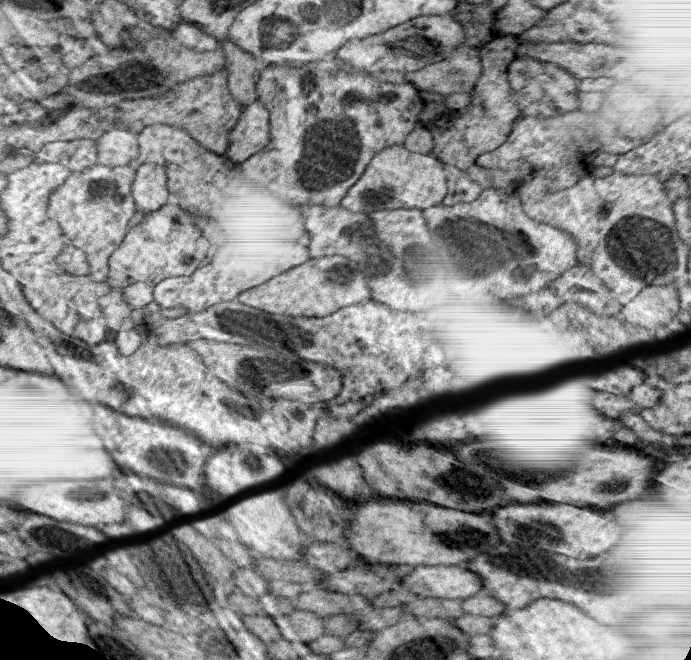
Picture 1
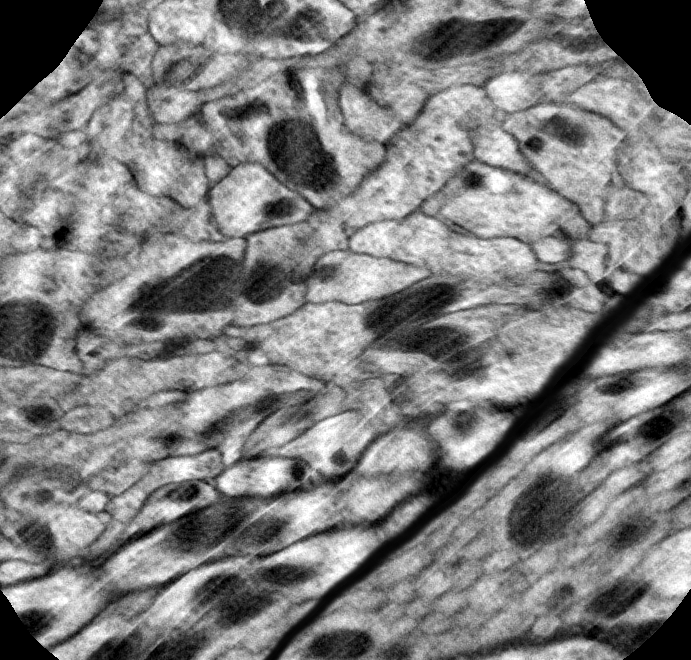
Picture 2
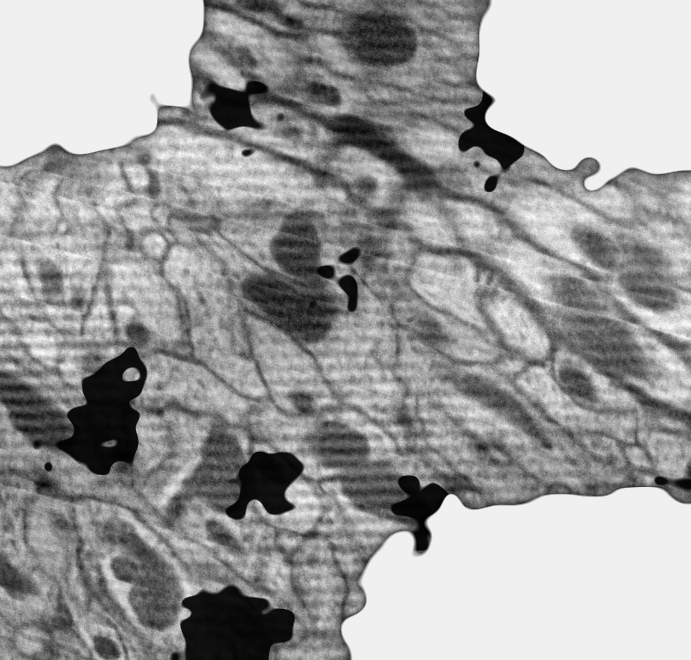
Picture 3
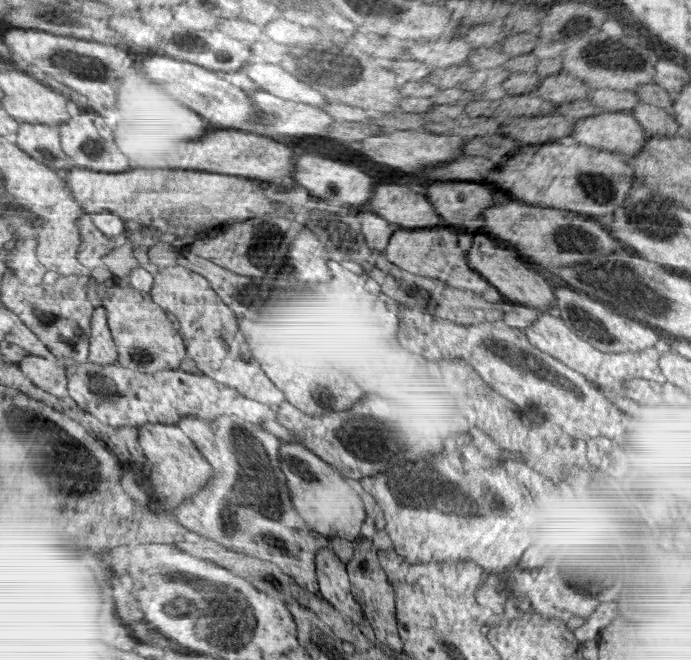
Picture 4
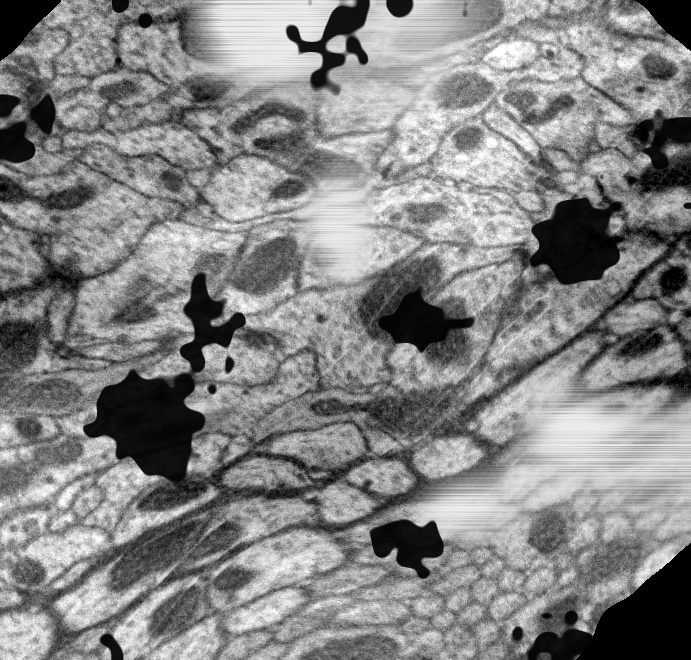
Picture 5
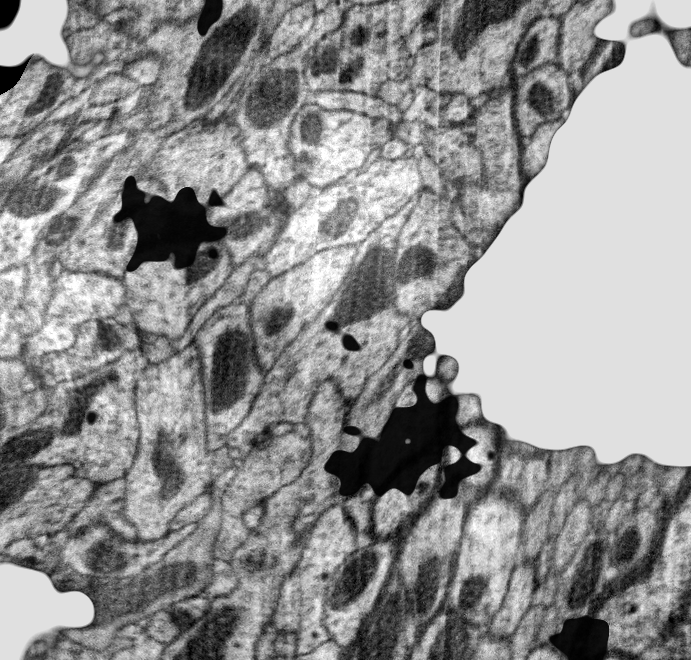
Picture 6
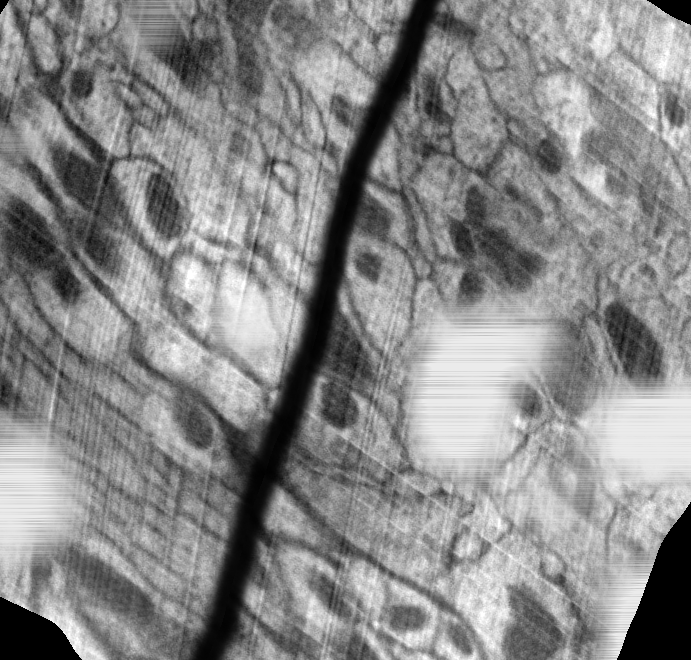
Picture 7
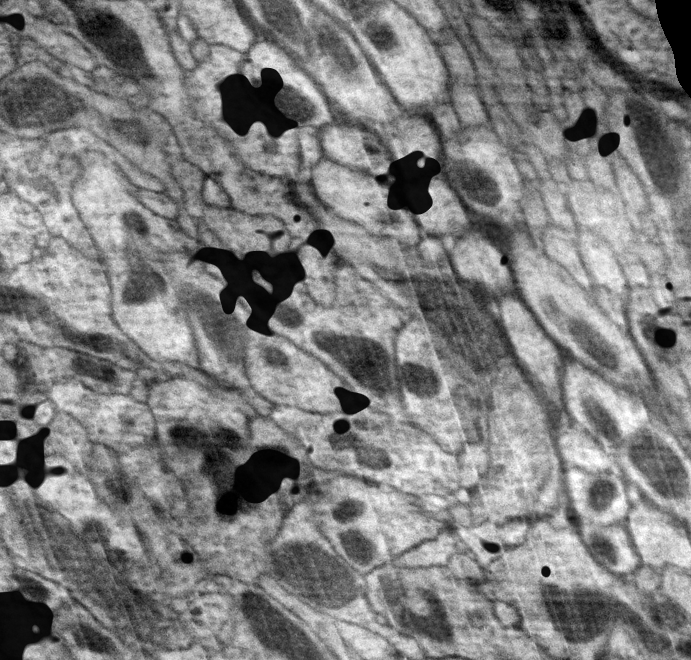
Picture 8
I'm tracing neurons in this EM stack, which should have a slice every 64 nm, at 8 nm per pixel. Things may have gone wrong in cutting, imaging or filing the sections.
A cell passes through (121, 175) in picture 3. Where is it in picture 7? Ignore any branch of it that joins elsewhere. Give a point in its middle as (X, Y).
(483, 518)

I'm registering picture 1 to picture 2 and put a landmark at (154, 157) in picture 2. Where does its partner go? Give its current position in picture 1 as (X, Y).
(487, 119)

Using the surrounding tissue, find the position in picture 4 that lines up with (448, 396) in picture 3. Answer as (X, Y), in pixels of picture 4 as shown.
(470, 363)

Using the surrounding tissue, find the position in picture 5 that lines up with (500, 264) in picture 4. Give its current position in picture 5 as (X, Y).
(275, 473)

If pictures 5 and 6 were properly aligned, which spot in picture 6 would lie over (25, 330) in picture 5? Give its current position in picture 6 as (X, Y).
(103, 539)

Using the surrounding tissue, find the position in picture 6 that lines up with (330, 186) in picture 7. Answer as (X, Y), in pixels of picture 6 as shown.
(238, 475)

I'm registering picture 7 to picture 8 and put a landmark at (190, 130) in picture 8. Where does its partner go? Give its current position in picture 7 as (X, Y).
(227, 131)

